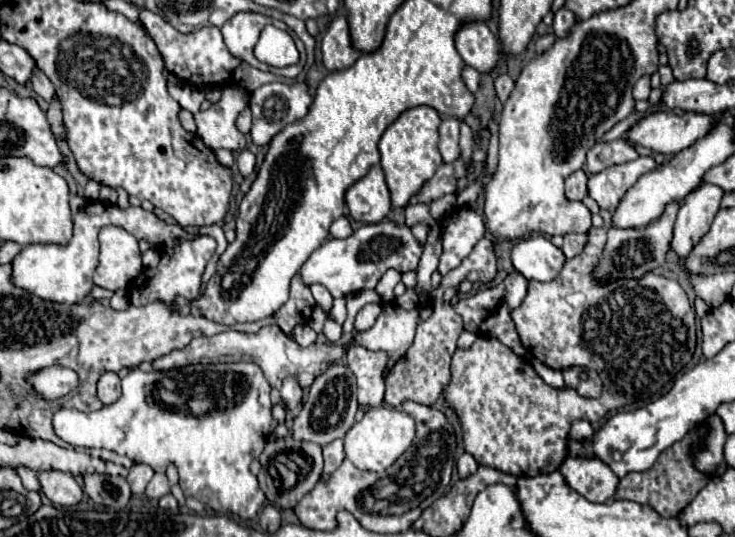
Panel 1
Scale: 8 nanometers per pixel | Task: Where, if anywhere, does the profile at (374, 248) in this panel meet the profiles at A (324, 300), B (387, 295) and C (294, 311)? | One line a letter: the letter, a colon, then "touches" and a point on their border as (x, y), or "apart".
A: touches (325, 287)
B: touches (384, 273)
C: touches (303, 280)

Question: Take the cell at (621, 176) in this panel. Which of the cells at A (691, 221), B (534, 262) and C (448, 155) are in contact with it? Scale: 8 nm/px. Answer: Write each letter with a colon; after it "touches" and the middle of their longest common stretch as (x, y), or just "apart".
A: apart
B: apart
C: apart

